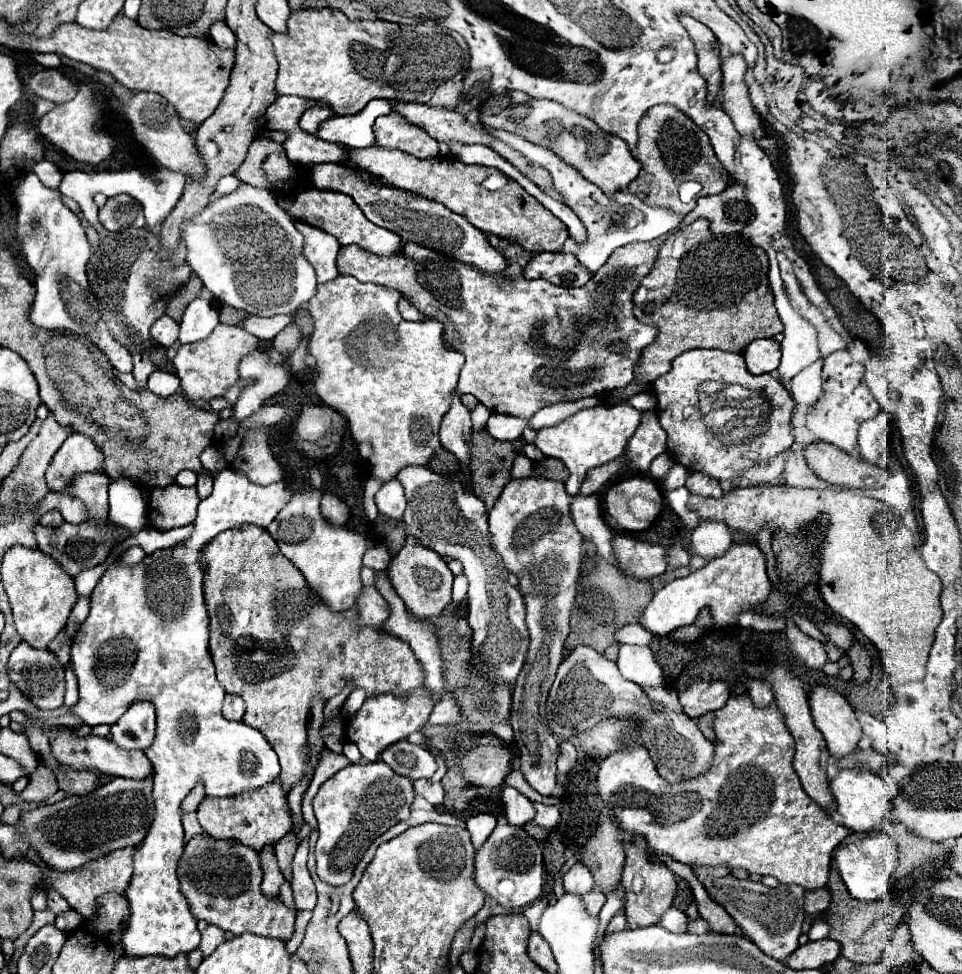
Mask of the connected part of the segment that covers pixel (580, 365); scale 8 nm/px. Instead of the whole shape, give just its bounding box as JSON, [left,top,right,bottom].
[337,234,667,420]

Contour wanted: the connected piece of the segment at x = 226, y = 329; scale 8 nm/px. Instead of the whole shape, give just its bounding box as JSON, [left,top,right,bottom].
[173,324,259,408]

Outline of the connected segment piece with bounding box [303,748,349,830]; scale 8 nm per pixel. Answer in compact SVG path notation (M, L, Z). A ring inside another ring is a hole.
M327 748L321 752L319 764L317 764L317 768L315 768L313 782L311 782L309 790L307 790L305 796L303 796L303 818L305 818L305 822L307 822L313 830L317 828L317 820L315 820L315 814L313 814L313 806L311 806L311 802L313 802L315 794L317 794L319 786L321 786L323 782L327 782L329 776L333 776L335 772L339 772L339 768L343 768L343 766L347 766L347 764L349 764L349 762L347 762L345 756L339 758L339 754L327 750ZM341 762L345 762L345 764L341 764Z

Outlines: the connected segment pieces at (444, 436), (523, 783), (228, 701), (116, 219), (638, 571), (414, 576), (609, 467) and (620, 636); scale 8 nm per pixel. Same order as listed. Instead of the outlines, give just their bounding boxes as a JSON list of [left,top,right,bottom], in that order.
[[439,392,471,468],[505,768,561,805],[223,694,245,720],[99,194,145,232],[613,534,667,580],[389,544,453,616],[581,456,625,496],[617,624,655,646]]

